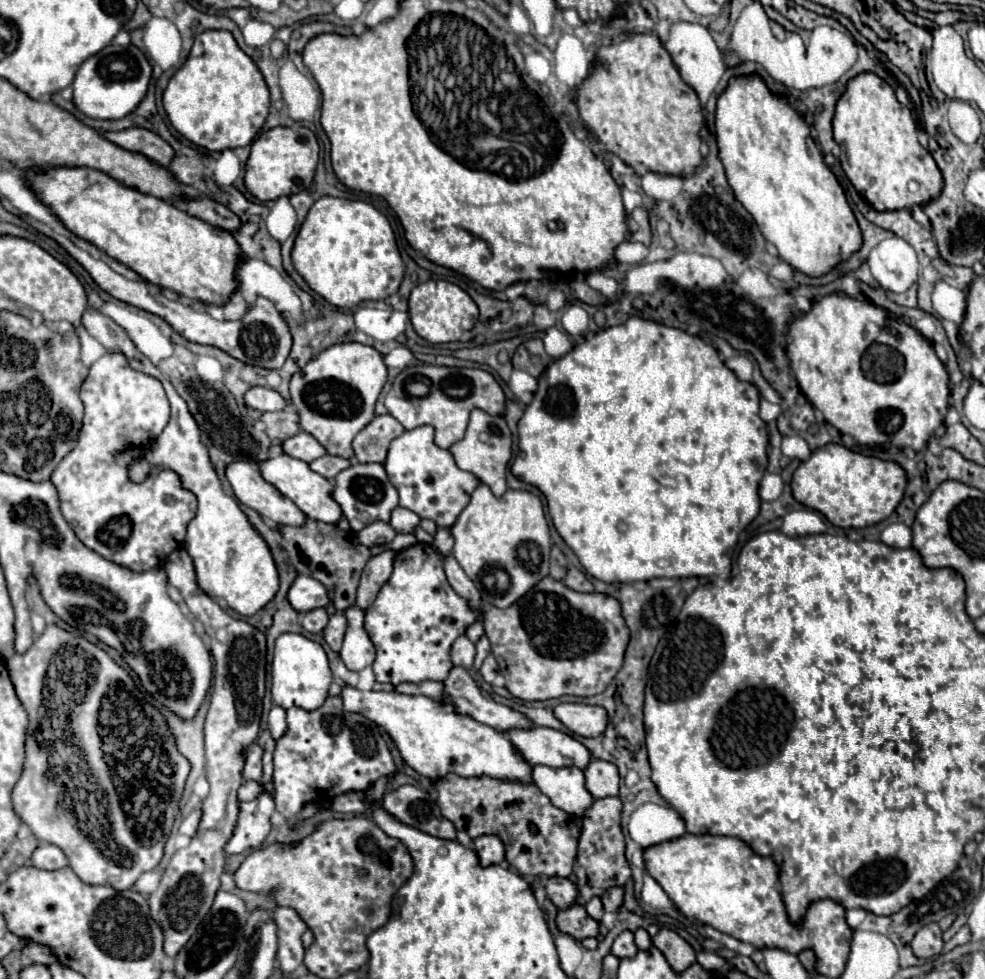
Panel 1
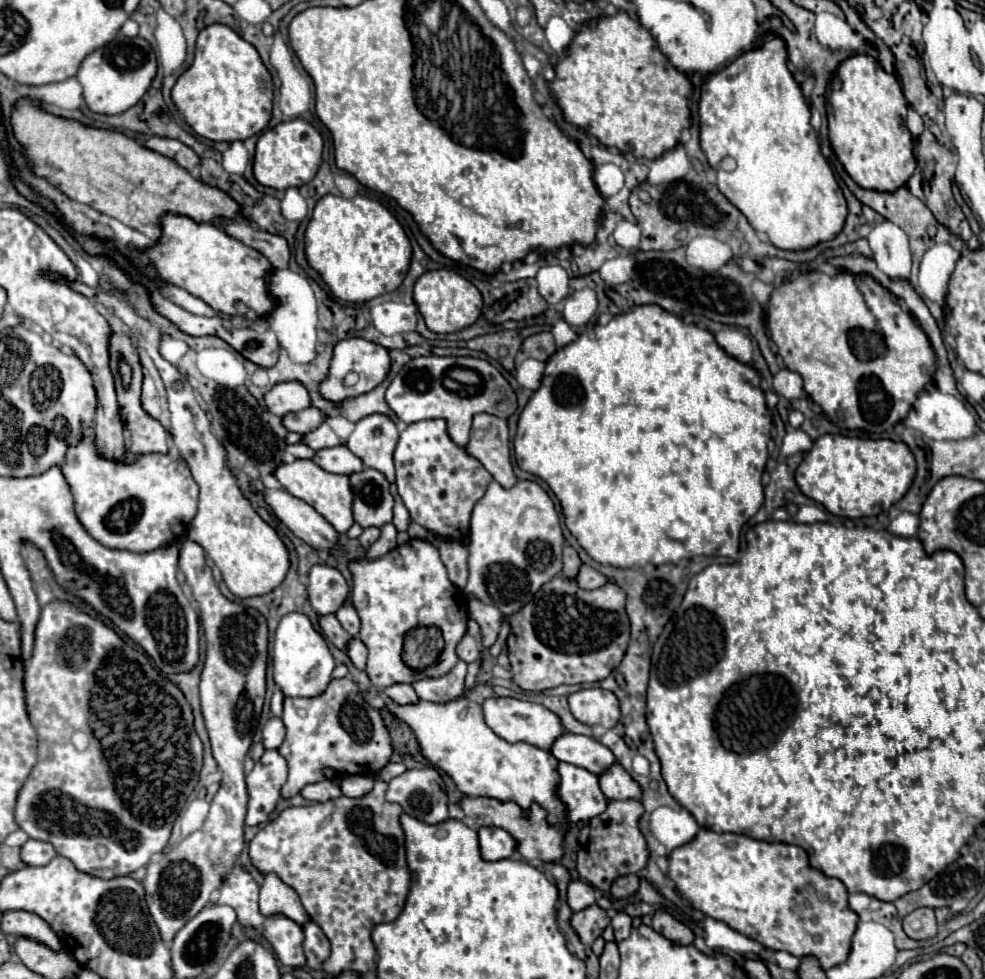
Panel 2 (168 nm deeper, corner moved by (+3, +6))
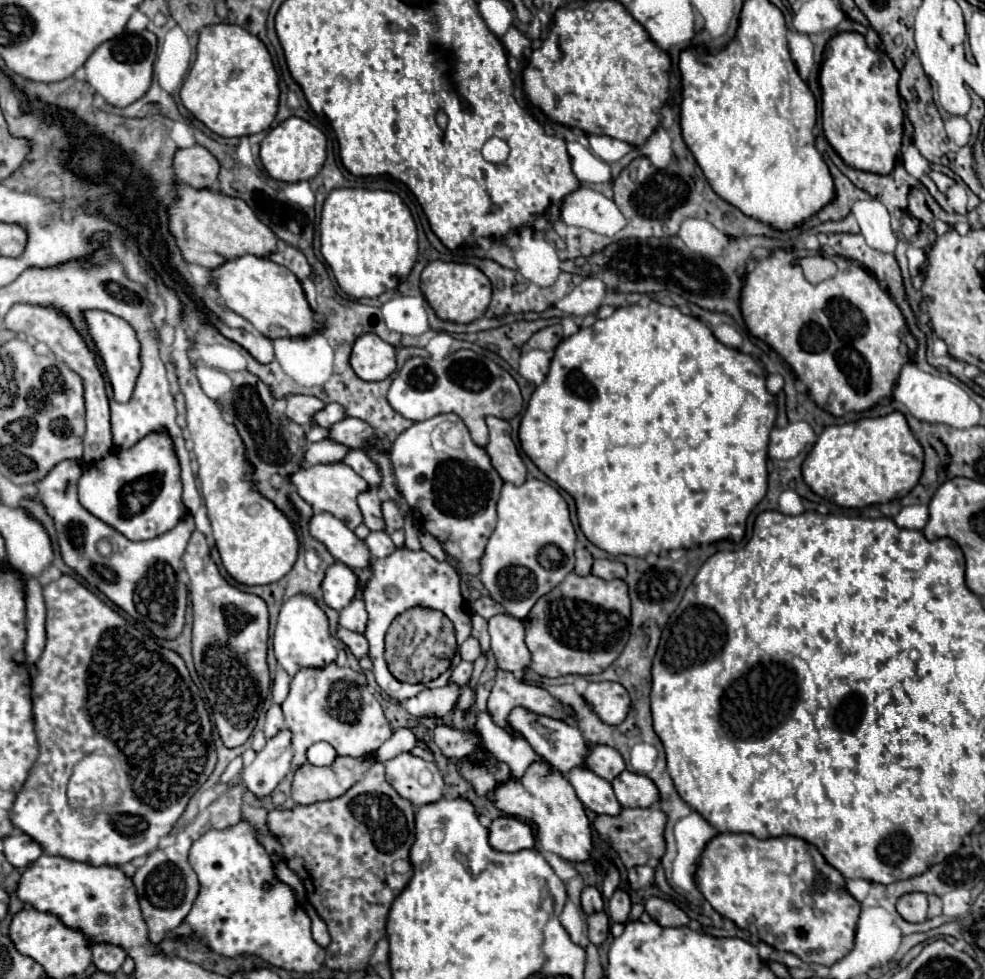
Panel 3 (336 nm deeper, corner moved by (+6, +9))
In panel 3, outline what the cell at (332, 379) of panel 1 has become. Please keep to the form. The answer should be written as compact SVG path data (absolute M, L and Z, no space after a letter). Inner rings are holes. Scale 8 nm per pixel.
M374 333L360 335L350 353L354 373L364 381L382 381L396 369L396 349Z

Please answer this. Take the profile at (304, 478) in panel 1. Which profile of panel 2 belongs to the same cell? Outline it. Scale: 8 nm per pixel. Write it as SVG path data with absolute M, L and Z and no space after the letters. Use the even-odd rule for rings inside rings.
M295 460L293 464L281 464L275 470L275 478L283 484L283 488L295 498L305 500L319 514L323 514L339 534L345 534L353 526L353 488L347 474L331 474L317 466L313 460Z

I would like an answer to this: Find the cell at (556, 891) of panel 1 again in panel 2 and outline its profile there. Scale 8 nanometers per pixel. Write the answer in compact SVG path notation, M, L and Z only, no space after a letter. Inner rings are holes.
M573 880L567 890L567 900L569 900L571 910L579 912L579 910L585 910L587 906L595 904L597 896L595 896L593 886L589 886L587 882L581 882L581 880Z

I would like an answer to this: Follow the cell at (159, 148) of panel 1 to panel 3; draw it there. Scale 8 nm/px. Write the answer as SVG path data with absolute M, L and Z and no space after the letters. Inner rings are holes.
M192 145L188 149L178 149L172 157L172 169L178 181L192 187L208 187L214 189L214 181L218 177L218 161L216 157L204 149L202 145Z

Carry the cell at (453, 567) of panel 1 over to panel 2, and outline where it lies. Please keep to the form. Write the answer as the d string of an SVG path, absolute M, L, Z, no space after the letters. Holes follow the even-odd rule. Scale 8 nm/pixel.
M469 598L467 606L469 606L469 618L477 620L477 624L481 626L483 648L491 648L497 642L499 632L501 632L501 624L503 624L501 612L493 606L479 602L477 598Z

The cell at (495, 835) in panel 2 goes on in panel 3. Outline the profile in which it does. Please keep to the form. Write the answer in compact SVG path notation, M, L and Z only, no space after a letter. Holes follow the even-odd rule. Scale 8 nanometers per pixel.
M498 817L490 823L488 831L490 831L488 833L490 847L496 851L516 853L534 847L532 829L516 817Z

